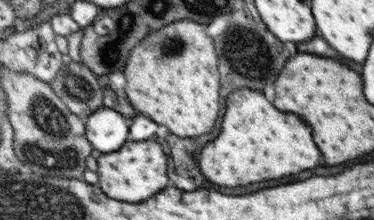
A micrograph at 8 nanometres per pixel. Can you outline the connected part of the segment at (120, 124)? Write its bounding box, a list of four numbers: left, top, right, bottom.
[86,106,128,153]

